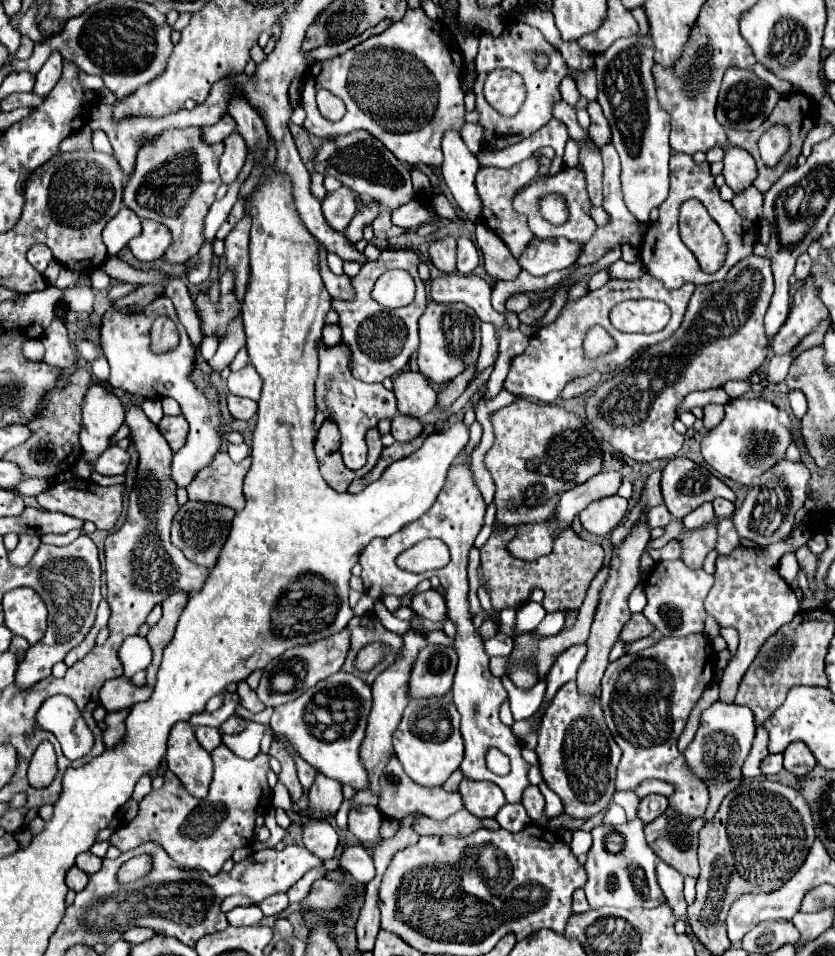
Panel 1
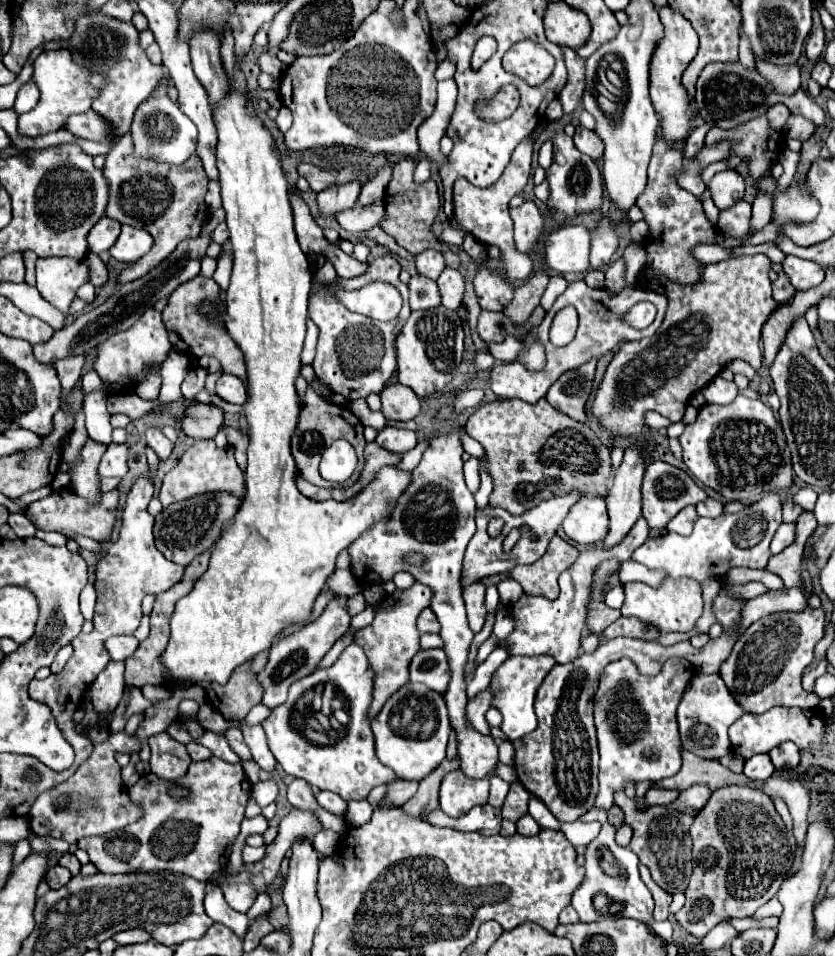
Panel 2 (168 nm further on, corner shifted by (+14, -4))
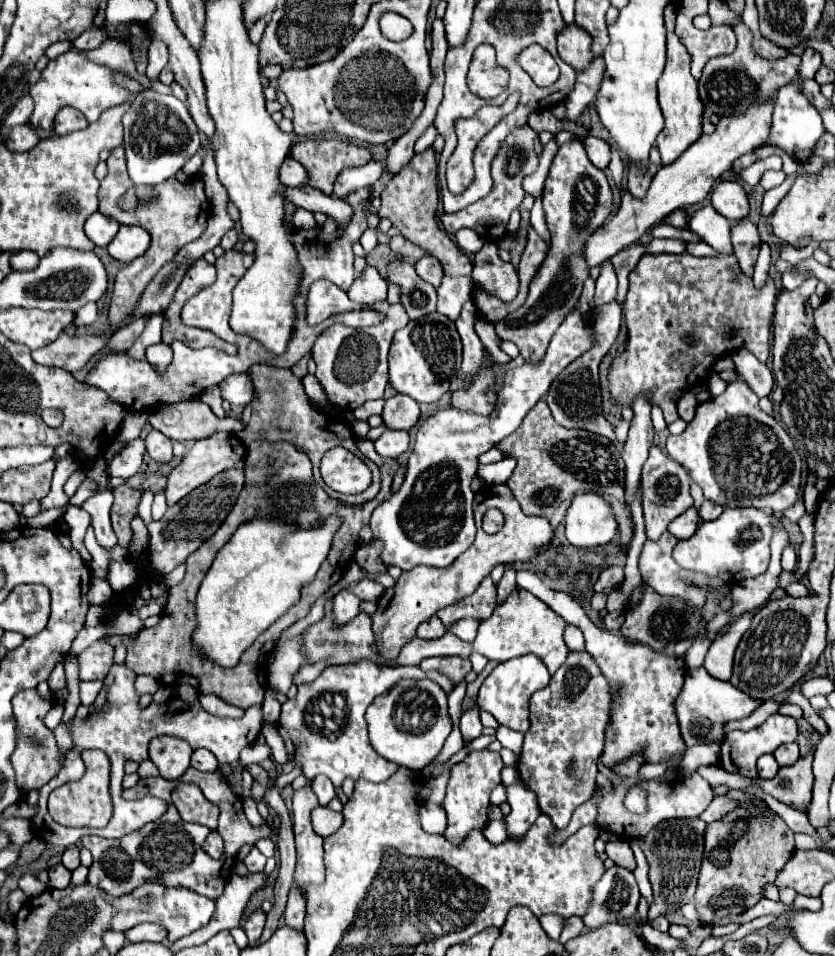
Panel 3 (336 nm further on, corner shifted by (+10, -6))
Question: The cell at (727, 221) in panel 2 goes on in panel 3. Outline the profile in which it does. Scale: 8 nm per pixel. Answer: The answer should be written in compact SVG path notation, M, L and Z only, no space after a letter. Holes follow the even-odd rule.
M748 218L732 226L732 246L734 246L734 256L738 258L742 272L752 276L756 256L760 250L760 236L758 236L756 226Z

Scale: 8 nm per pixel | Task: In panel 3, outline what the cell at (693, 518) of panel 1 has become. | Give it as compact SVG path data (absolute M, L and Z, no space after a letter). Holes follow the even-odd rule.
M692 506L690 510L674 518L674 522L668 526L668 532L672 532L678 540L688 540L694 536L696 528L698 528L698 510Z

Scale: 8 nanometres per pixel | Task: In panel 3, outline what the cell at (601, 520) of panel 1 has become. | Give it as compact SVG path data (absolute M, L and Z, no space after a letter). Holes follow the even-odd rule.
M580 494L566 512L566 538L576 548L596 548L614 540L618 524L608 502L598 494Z

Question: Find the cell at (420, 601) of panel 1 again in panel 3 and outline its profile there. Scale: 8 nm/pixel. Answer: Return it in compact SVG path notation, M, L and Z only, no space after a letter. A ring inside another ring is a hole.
M432 616L430 620L418 626L418 638L424 638L424 640L434 640L444 634L446 634L446 626L440 622L438 616Z

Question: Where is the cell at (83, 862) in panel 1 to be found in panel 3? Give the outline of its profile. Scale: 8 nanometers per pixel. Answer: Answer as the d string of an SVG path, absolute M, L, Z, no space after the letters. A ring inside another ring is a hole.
M72 846L72 848L66 848L66 852L62 854L62 864L72 872L80 866L80 856L78 856L78 848Z

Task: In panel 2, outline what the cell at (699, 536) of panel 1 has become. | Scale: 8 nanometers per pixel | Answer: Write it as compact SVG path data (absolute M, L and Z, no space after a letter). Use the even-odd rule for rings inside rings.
M770 492L768 496L762 496L760 502L750 504L746 510L738 514L724 514L722 520L698 518L694 524L694 532L690 536L668 532L662 540L648 538L648 542L636 548L632 560L648 568L664 568L672 578L688 576L700 584L708 576L724 576L726 570L734 566L764 570L768 558L772 556L768 548L770 540L780 524L782 524L782 502L778 494Z

